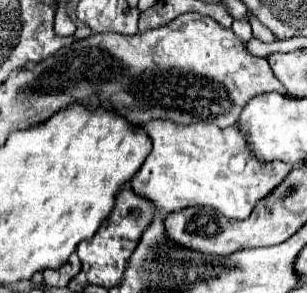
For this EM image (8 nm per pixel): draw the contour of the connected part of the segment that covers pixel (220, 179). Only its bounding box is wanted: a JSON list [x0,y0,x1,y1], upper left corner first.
[130,123,288,219]

